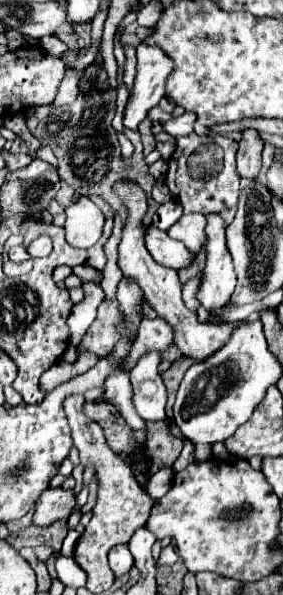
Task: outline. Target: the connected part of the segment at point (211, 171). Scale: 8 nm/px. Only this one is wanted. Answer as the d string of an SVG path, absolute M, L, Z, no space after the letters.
M186 135L178 139L176 151L168 161L168 173L166 173L166 185L170 187L170 193L180 205L184 207L184 213L214 213L224 211L228 207L234 207L238 203L238 185L240 179L234 171L234 157L236 157L238 143L224 135Z

